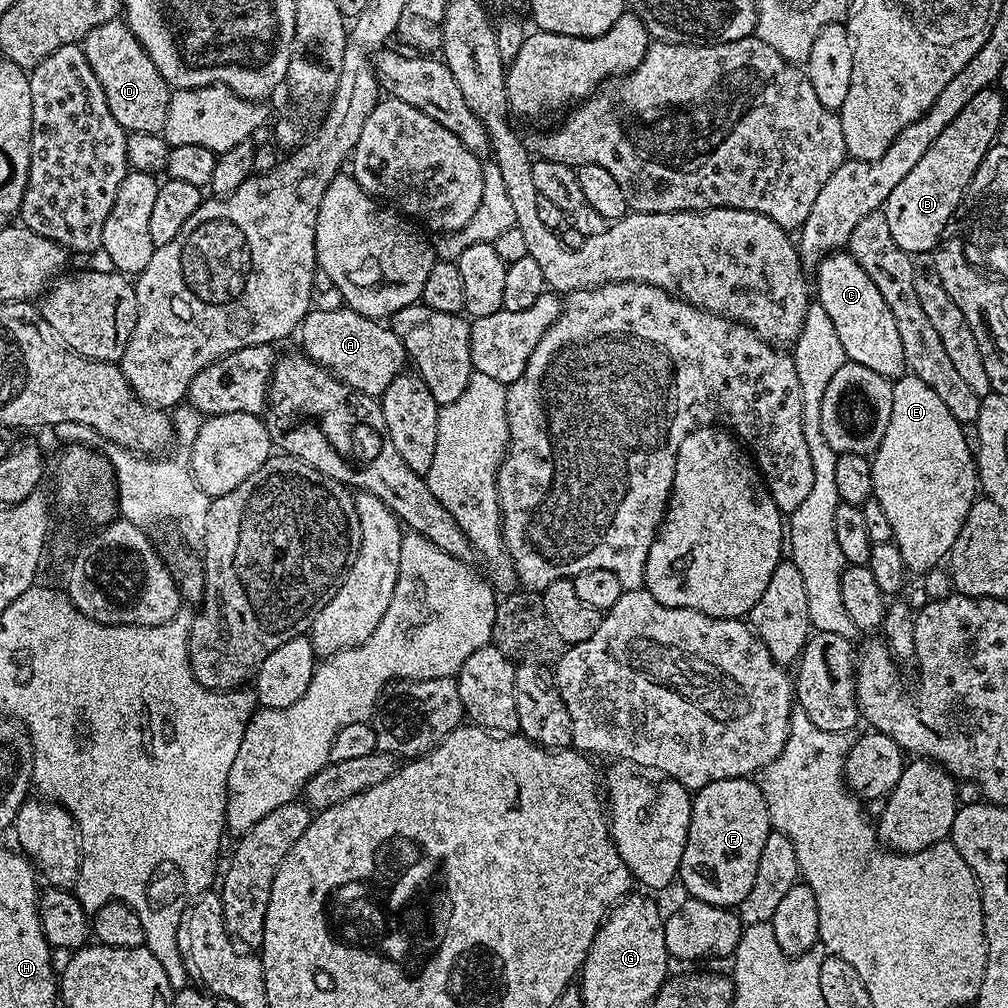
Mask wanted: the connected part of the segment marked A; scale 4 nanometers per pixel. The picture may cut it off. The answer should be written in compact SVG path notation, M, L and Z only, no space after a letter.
M313 307L300 323L298 337L303 355L328 369L336 379L373 398L383 397L384 391L406 368L404 347L387 323L371 320L358 314L353 308Z

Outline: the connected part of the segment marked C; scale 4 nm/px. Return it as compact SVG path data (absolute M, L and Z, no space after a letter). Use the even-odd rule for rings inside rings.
M841 250L827 256L815 269L814 276L815 299L822 310L830 314L830 322L834 322L834 331L842 341L845 357L851 363L866 366L866 370L874 370L874 374L882 374L893 382L905 375L902 338L898 335L894 314L890 314L890 306L886 306L886 298L882 298L870 274L858 266L847 250Z

